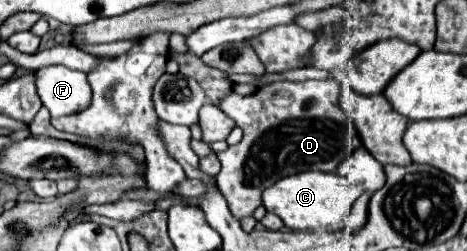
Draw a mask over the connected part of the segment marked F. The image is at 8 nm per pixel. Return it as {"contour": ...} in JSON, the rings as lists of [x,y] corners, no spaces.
{"contour":[[[47,66],[37,70],[37,92],[53,118],[77,114],[91,104],[87,74],[67,66]]]}

